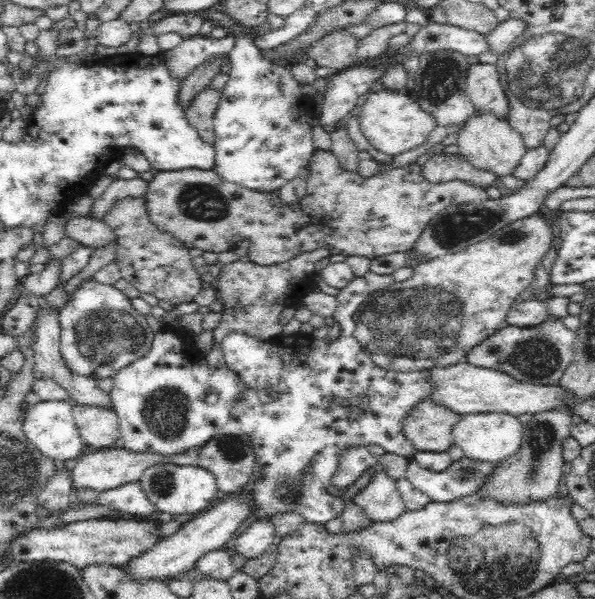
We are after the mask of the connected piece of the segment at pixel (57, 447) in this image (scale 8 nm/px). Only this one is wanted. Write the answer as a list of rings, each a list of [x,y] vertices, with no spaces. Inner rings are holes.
[[[65,400],[39,401],[25,410],[23,431],[27,439],[44,455],[56,461],[66,463],[78,460],[82,455],[83,440],[75,427],[72,416],[73,404]]]

